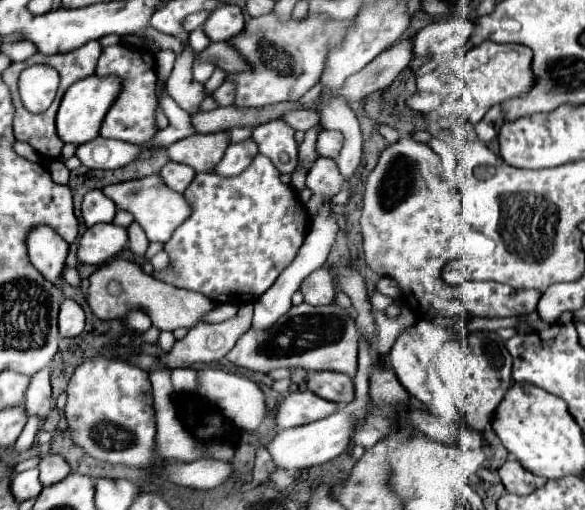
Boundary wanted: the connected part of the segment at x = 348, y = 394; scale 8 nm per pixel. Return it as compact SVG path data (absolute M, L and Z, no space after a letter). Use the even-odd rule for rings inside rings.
M313 371L307 377L307 387L315 395L345 405L355 399L355 387L353 379L343 373L331 373L331 371Z

